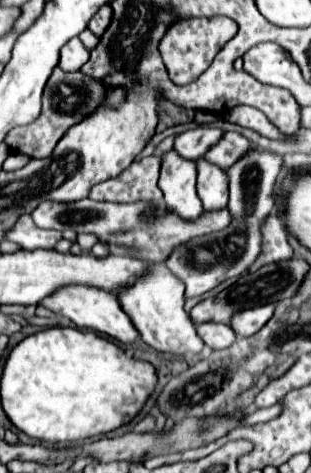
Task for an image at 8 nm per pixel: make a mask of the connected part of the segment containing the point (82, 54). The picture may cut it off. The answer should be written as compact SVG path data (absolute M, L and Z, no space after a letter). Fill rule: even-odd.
M73 37L69 43L63 45L59 59L59 67L63 71L79 71L87 61L89 61L89 51L83 47L79 37Z

